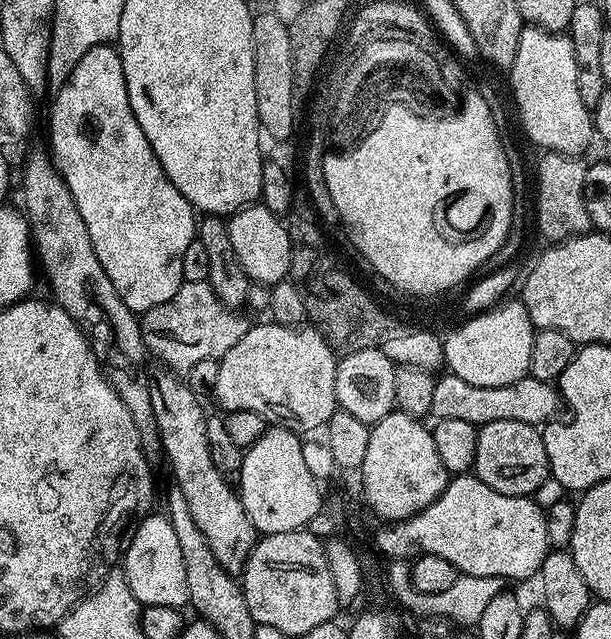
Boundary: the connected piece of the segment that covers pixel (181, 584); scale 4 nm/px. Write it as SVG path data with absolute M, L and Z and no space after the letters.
M148 513L139 526L130 532L126 540L127 552L123 555L121 574L133 589L133 597L143 606L169 605L180 609L188 606L185 585L185 557L181 557L181 545L177 533L166 514Z

